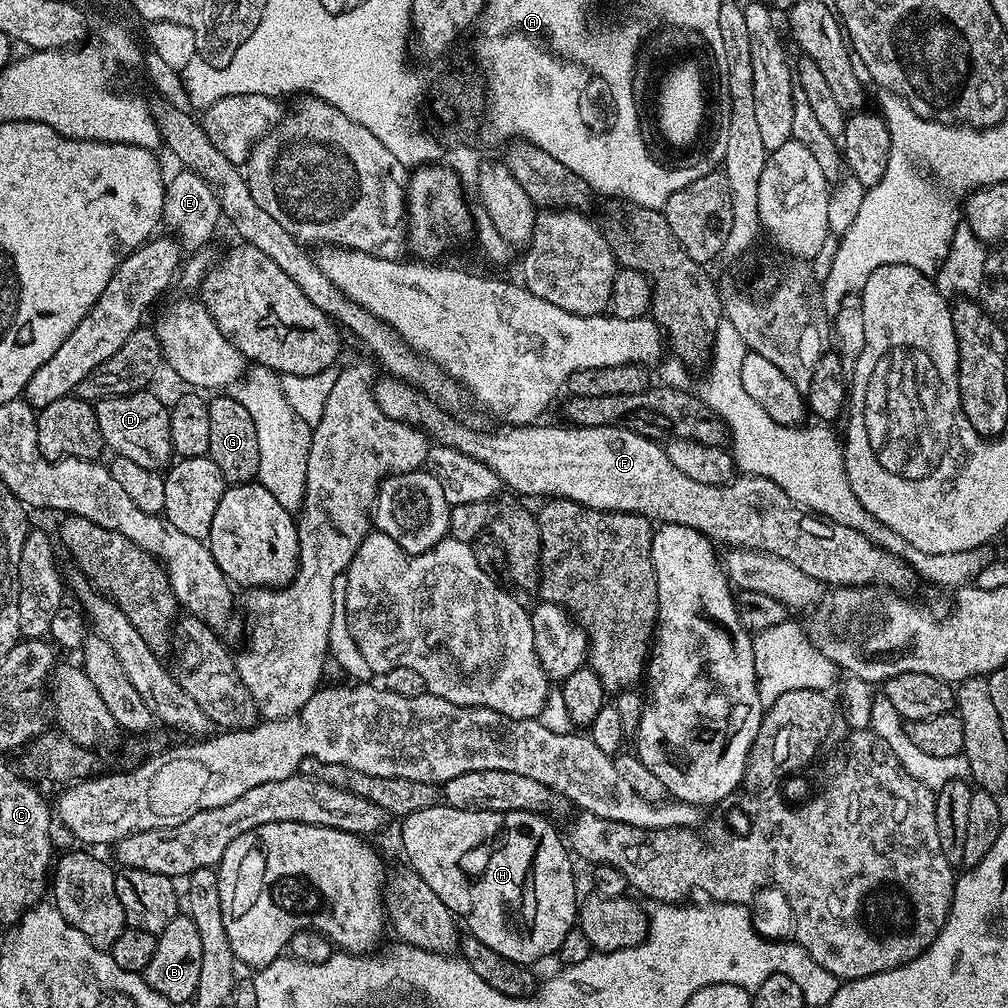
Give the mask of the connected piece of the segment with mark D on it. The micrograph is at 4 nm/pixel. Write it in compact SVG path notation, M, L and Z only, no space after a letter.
M152 390L131 392L125 396L111 396L94 404L98 418L98 430L104 439L105 449L121 460L133 460L138 466L164 470L173 463L170 438L170 408L163 404Z

